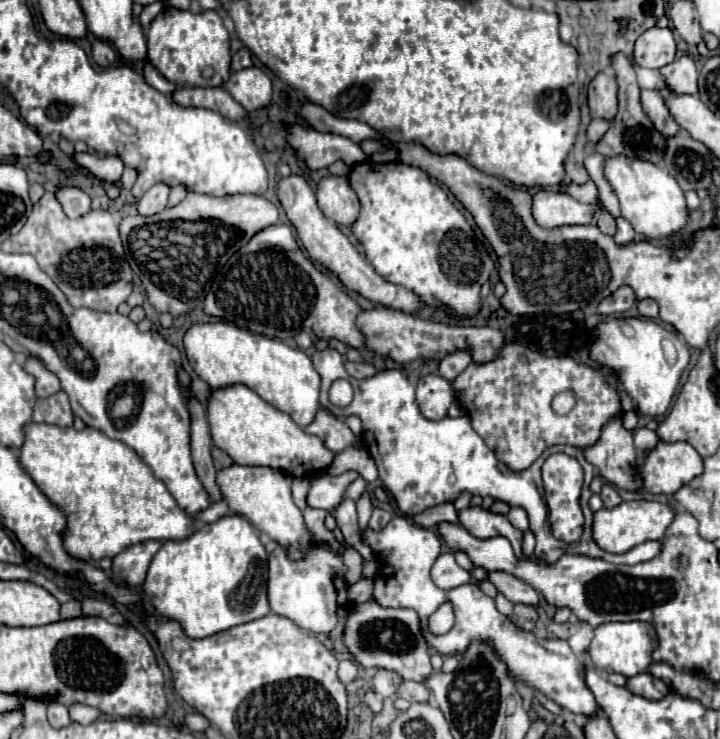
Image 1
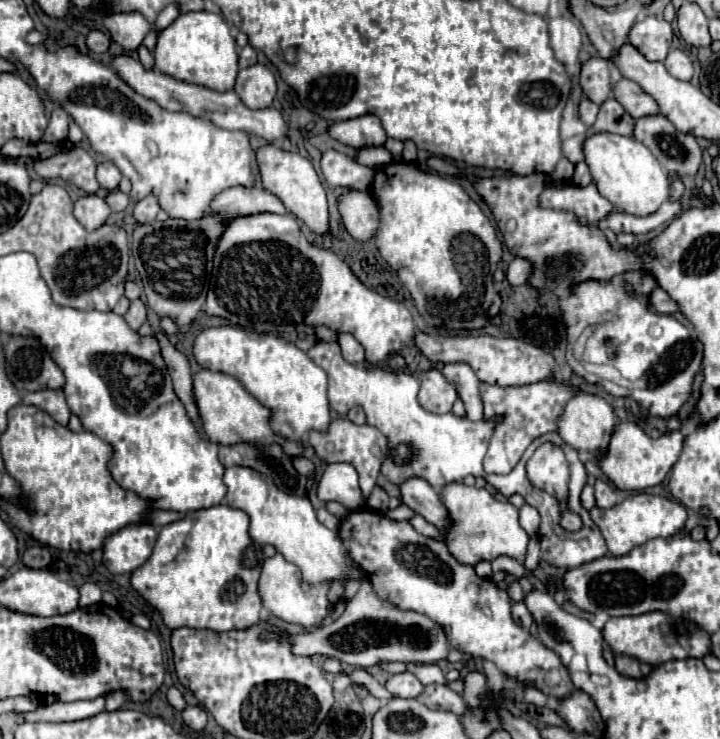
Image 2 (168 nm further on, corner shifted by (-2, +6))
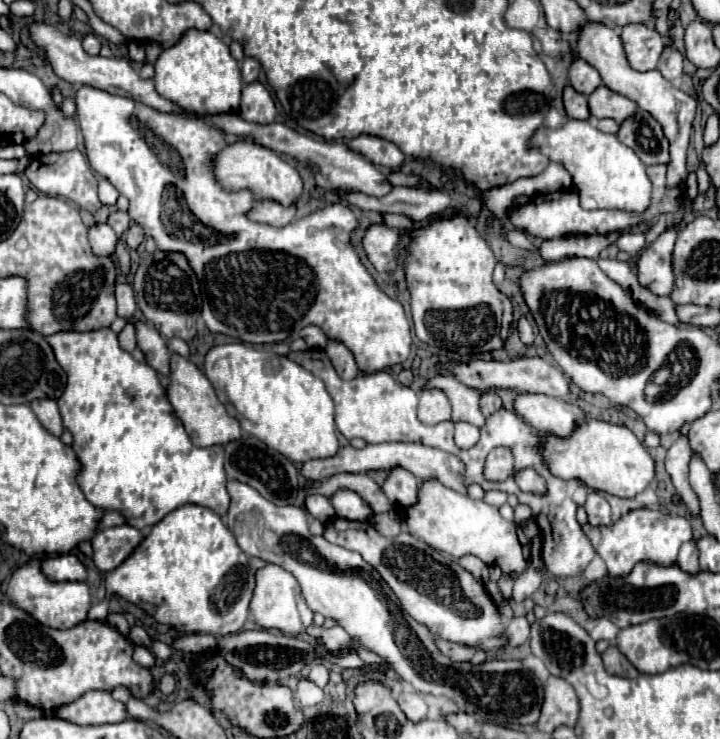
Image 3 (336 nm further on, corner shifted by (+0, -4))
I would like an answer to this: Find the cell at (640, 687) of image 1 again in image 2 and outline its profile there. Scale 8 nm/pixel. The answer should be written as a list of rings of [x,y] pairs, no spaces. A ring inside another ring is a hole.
[[[615,656],[615,668],[619,674],[623,676],[629,676],[629,678],[641,678],[643,672],[641,672],[641,662],[631,658],[631,656]]]

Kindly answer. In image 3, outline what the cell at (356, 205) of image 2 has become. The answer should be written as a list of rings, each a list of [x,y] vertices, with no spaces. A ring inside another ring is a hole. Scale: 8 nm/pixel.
[[[371,224],[365,230],[365,236],[361,240],[363,250],[369,258],[369,262],[379,272],[389,272],[395,268],[395,244],[399,244],[399,234],[383,224]]]

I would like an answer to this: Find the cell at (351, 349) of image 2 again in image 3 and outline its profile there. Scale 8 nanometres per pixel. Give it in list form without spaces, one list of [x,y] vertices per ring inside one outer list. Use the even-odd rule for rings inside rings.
[[[331,340],[331,342],[327,344],[325,352],[327,352],[329,360],[333,362],[333,366],[335,366],[337,374],[339,374],[341,378],[345,378],[345,380],[353,380],[353,378],[359,374],[355,356],[351,354],[351,350],[349,350],[345,344]]]

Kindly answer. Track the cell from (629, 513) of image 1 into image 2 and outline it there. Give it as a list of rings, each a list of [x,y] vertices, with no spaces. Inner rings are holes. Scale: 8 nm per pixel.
[[[633,494],[627,496],[621,504],[603,510],[603,508],[593,508],[591,510],[591,520],[597,524],[597,528],[601,530],[607,548],[613,556],[625,556],[627,552],[631,552],[635,546],[645,544],[651,538],[667,538],[673,536],[675,532],[679,532],[685,526],[687,520],[687,510],[683,508],[683,504],[663,498],[663,496],[651,496],[651,494]]]

